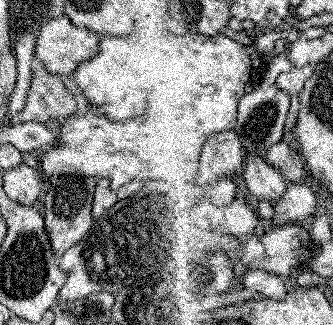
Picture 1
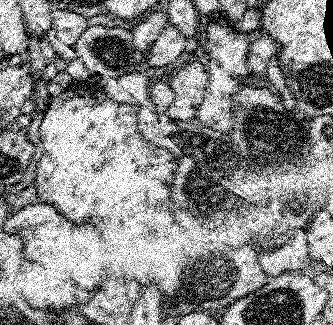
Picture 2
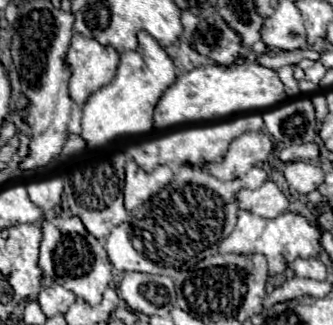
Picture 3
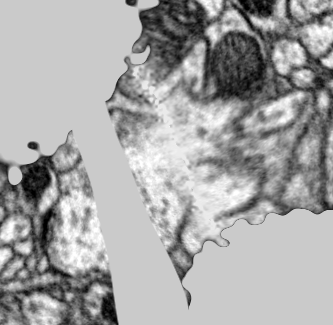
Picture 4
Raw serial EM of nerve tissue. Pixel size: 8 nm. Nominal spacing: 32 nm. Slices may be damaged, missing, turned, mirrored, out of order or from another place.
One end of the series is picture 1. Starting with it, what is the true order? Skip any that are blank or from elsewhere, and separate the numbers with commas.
1, 2, 4, 3

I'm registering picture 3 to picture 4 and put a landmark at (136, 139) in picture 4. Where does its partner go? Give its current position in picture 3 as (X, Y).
(208, 145)

